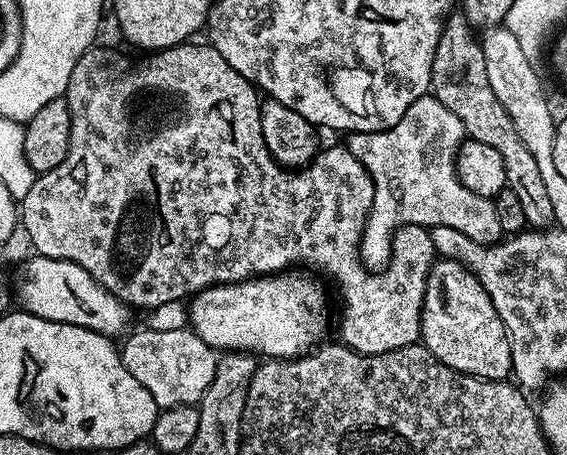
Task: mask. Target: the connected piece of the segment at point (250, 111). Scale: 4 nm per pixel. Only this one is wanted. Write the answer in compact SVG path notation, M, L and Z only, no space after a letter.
M185 42L173 48L153 51L144 54L141 60L127 60L120 52L111 52L108 48L93 46L82 58L78 58L78 66L70 74L70 82L66 99L70 106L70 150L66 158L62 158L62 166L54 166L54 170L39 173L30 186L30 194L19 205L19 219L22 221L22 232L28 235L35 251L46 258L58 258L66 262L74 262L82 266L98 283L110 290L123 304L136 308L155 310L171 306L175 300L191 298L203 288L212 288L216 284L237 284L240 280L250 280L257 276L267 276L291 269L293 266L313 264L321 268L328 276L333 276L340 283L340 296L348 305L344 308L344 321L340 324L339 343L364 356L386 354L390 350L398 350L402 346L410 346L420 340L420 311L424 305L428 271L437 259L436 247L432 241L432 233L427 228L411 224L402 226L392 235L392 253L390 262L380 272L370 272L360 261L360 239L364 237L364 227L374 202L374 182L370 174L350 154L347 147L328 148L316 153L312 163L299 170L281 168L270 154L266 142L262 138L262 122L260 121L261 93L256 85L251 84L211 43L196 44Z

